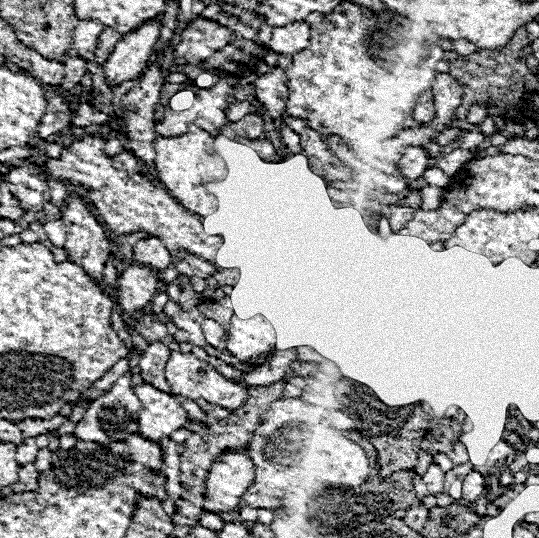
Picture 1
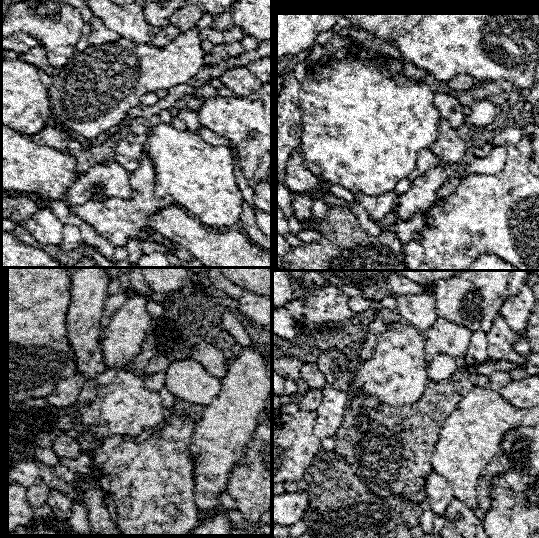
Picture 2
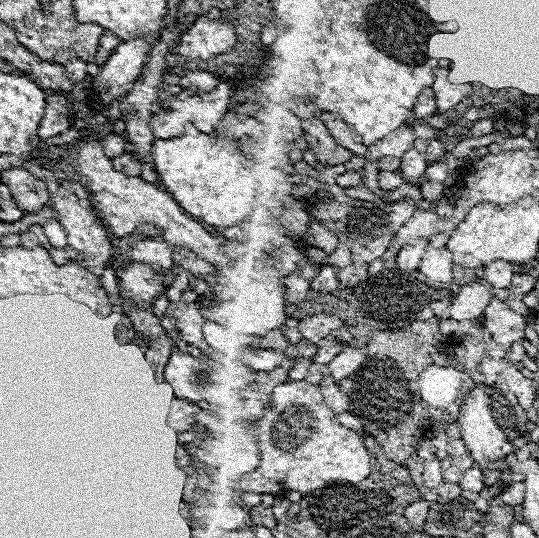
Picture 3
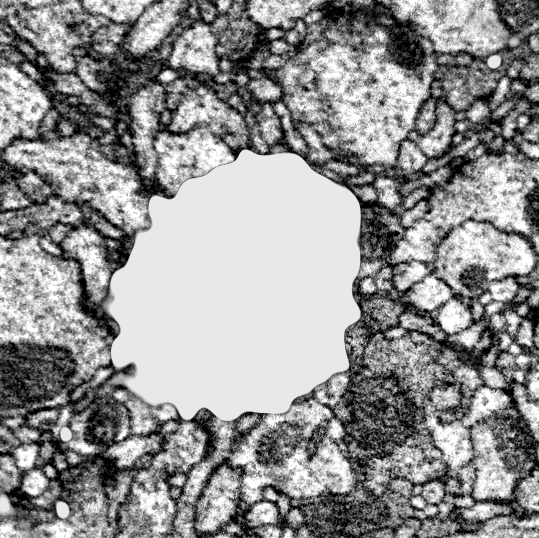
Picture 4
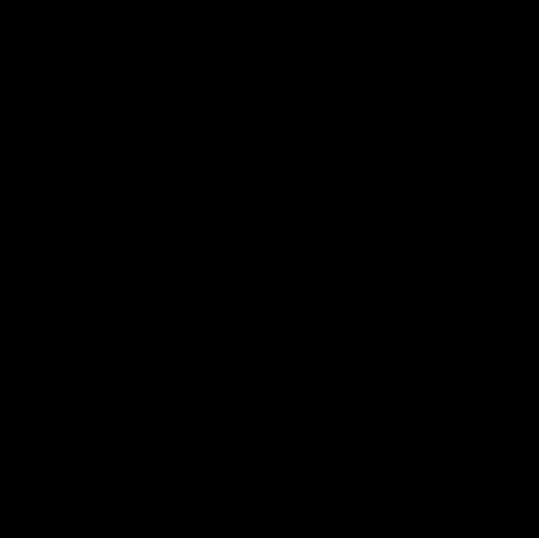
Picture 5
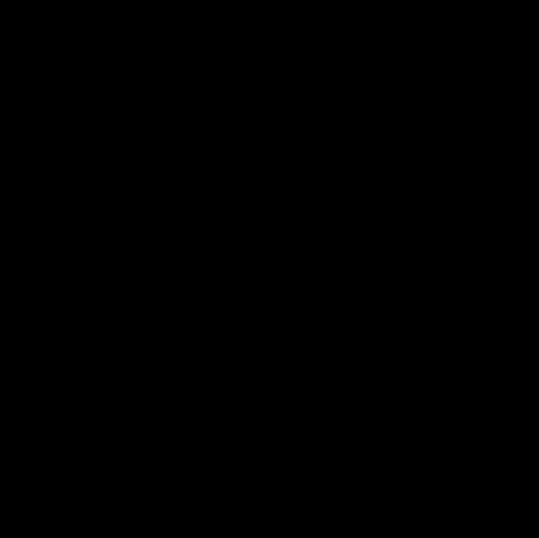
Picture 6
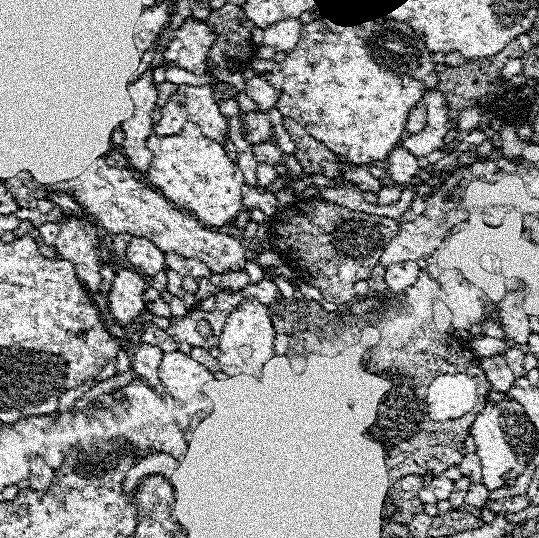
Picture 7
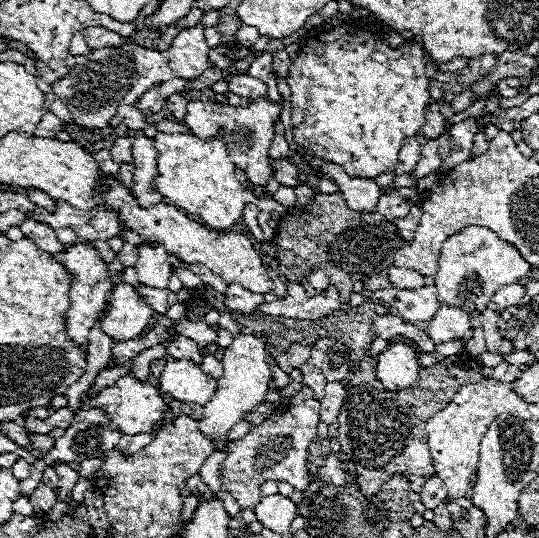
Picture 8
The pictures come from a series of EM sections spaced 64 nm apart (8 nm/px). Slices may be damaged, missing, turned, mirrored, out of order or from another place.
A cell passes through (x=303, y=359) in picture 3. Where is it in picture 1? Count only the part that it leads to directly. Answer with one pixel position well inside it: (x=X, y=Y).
(x=295, y=387)

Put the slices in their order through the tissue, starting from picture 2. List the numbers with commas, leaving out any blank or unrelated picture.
2, 8, 4, 7, 1, 3

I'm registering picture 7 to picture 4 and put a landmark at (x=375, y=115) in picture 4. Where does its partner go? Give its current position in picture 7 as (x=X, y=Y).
(x=367, y=118)

